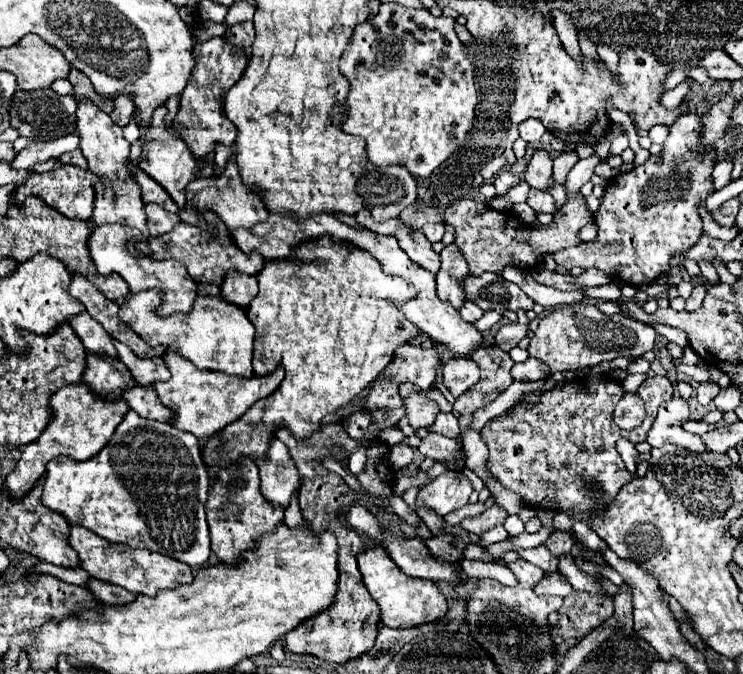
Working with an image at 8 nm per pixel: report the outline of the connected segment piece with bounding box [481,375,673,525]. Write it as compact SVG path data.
M649 377L635 391L645 403L645 421L631 429L619 429L613 421L613 409L625 395L623 385L613 379L567 381L551 391L543 391L537 403L517 403L503 415L491 419L483 427L483 441L489 447L487 469L509 491L517 493L531 509L551 509L575 515L585 525L591 525L595 509L605 509L619 489L633 475L627 471L615 443L629 439L631 443L645 441L659 405L673 397L673 385L667 377Z

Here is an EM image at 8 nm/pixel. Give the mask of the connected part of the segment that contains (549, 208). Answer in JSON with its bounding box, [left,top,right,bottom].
[527,189,555,213]

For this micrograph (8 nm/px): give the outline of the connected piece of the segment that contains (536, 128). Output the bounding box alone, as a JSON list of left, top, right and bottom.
[519,119,545,143]

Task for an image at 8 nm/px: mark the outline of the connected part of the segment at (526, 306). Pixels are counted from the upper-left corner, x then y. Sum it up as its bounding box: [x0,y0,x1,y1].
[463,273,533,315]

